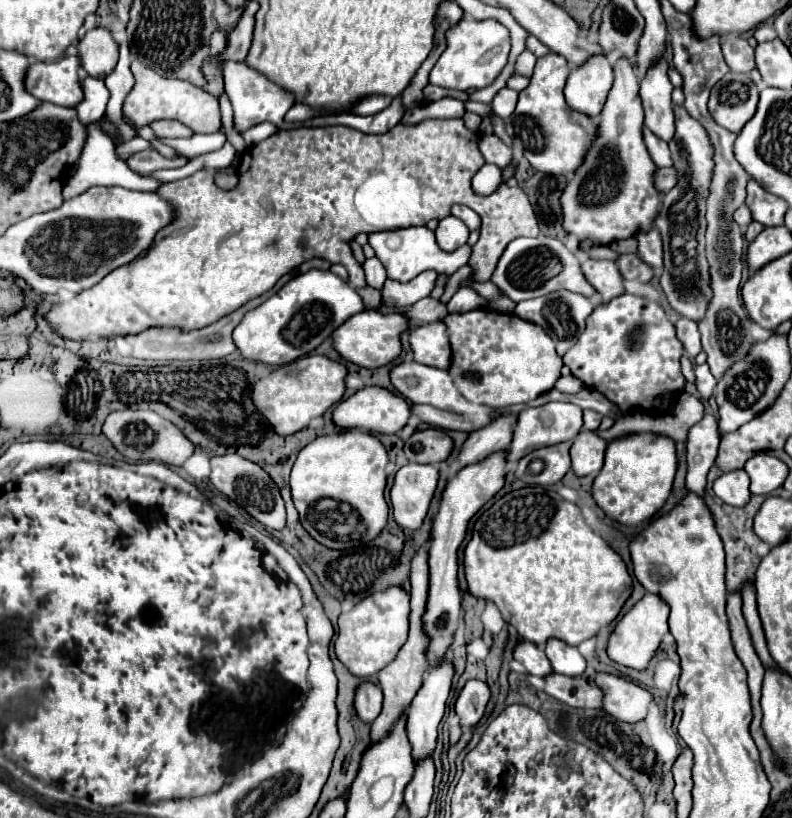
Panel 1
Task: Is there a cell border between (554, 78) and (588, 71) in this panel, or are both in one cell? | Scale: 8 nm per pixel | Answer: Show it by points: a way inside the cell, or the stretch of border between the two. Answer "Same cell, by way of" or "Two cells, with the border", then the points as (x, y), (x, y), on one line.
Two cells, with the border (571, 68), (564, 89), (564, 95), (567, 104), (571, 105), (571, 108), (574, 108), (579, 112), (584, 112), (585, 114), (597, 118)

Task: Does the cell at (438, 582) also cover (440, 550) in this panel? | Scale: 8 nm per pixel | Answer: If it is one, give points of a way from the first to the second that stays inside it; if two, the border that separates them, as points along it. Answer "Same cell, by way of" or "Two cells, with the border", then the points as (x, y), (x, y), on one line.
Same cell, by way of (441, 566)

